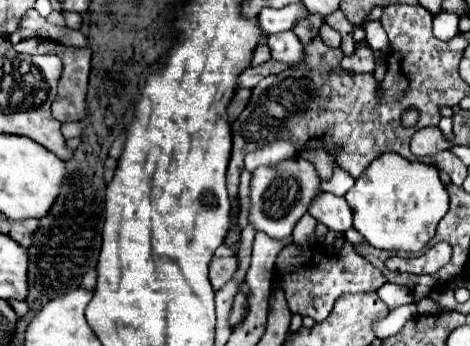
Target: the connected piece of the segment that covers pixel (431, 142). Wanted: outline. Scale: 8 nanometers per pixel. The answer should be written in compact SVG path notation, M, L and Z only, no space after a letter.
M439 127L419 129L411 137L411 153L413 155L435 155L445 149L449 149L449 141L443 137Z

